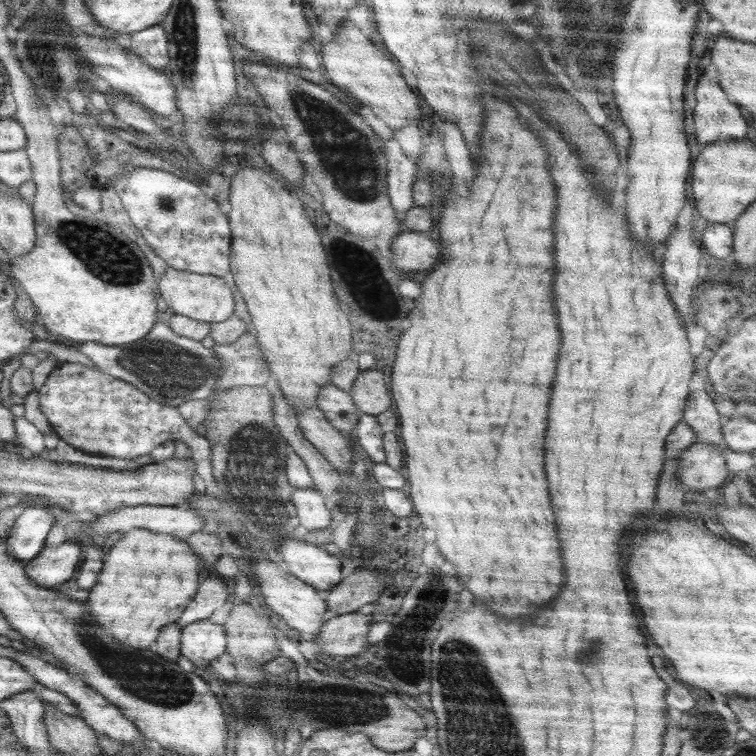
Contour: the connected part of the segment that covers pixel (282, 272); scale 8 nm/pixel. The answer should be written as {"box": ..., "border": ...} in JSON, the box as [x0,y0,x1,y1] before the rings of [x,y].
{"box":[227,166,353,509],"border":[[[244,166],[236,172],[236,176],[232,178],[232,188],[230,188],[230,206],[232,210],[227,214],[229,220],[229,226],[231,231],[231,248],[230,253],[230,270],[232,270],[233,281],[238,287],[238,291],[241,292],[244,303],[248,306],[247,312],[251,316],[251,324],[249,331],[254,332],[259,344],[260,350],[262,351],[265,361],[269,364],[272,374],[276,376],[278,380],[278,390],[273,394],[273,421],[277,426],[278,432],[283,436],[284,440],[288,440],[288,446],[294,451],[304,462],[309,470],[312,488],[316,489],[320,494],[323,494],[329,503],[329,505],[336,509],[340,498],[343,497],[343,485],[342,475],[336,470],[330,462],[328,462],[323,454],[318,451],[310,442],[308,442],[299,427],[299,420],[297,414],[306,407],[311,407],[316,404],[317,394],[320,392],[324,385],[330,384],[331,368],[341,360],[348,358],[348,352],[350,352],[350,346],[352,346],[352,334],[353,328],[348,322],[348,316],[342,312],[340,308],[340,302],[336,300],[334,296],[334,290],[332,290],[332,282],[330,282],[330,268],[328,268],[328,262],[326,262],[326,252],[324,252],[324,246],[322,246],[322,240],[320,240],[320,234],[314,227],[314,224],[310,222],[307,212],[305,211],[302,202],[288,190],[287,186],[282,186],[280,182],[272,174],[263,172],[261,169],[253,168],[252,166]]]}

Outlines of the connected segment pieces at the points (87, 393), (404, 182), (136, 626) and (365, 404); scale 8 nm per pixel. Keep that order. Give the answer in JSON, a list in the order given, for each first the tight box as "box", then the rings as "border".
[{"box":[37,363,220,504],"border":[[[60,363],[37,391],[40,410],[60,439],[71,447],[92,456],[128,460],[148,455],[166,441],[180,441],[188,446],[188,457],[195,466],[190,502],[201,504],[206,498],[209,500],[220,494],[212,487],[216,485],[212,446],[204,436],[188,426],[177,408],[156,402],[138,387],[80,363]]]},{"box":[383,137,418,214],"border":[[[391,137],[383,146],[386,155],[386,185],[392,207],[398,214],[414,208],[412,188],[416,182],[418,163],[407,158],[399,142]]]},{"box":[87,530,202,663],"border":[[[130,530],[104,558],[104,568],[88,591],[87,612],[100,632],[112,635],[134,650],[149,649],[166,661],[177,663],[181,655],[182,626],[172,622],[180,618],[196,594],[202,568],[198,562],[198,556],[182,540],[152,534],[148,530]]]},{"box":[349,368,392,415],"border":[[[377,368],[359,371],[349,393],[360,413],[379,415],[392,404],[388,379]]]}]

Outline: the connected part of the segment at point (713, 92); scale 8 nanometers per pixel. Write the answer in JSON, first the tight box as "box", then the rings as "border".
{"box":[693,76,748,146],"border":[[[701,76],[699,78],[696,90],[696,104],[694,105],[693,119],[695,124],[694,136],[697,140],[697,145],[706,146],[714,142],[738,141],[747,138],[746,130],[748,130],[748,122],[742,116],[740,106],[730,102],[727,94],[724,94],[722,87],[716,84],[710,76]]]}

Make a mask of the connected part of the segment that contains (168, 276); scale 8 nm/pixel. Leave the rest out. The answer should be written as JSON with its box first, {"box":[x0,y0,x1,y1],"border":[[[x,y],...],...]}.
{"box":[157,268,234,323],"border":[[[168,268],[157,279],[157,285],[159,297],[170,306],[172,312],[180,316],[198,322],[217,323],[234,315],[233,290],[223,278]]]}

